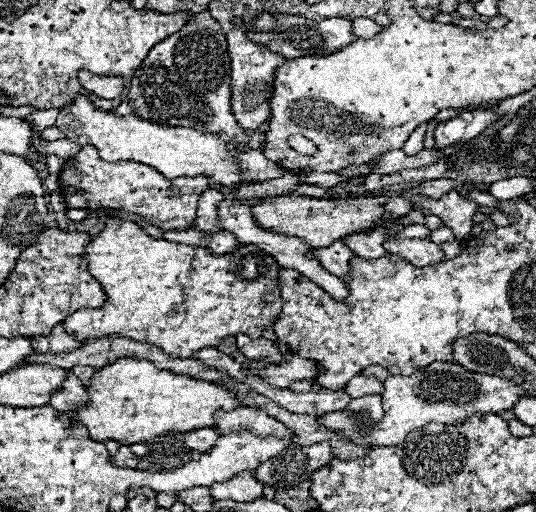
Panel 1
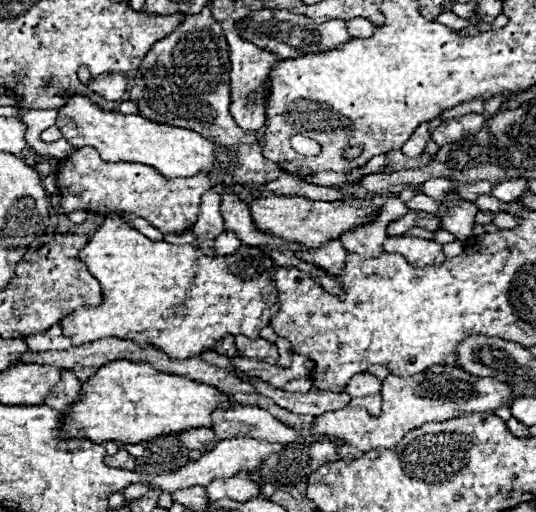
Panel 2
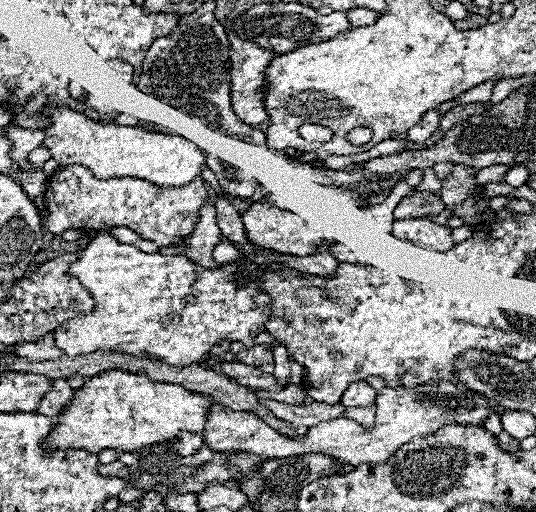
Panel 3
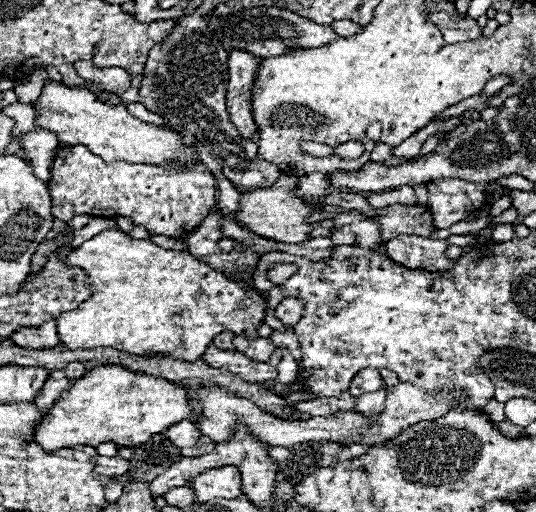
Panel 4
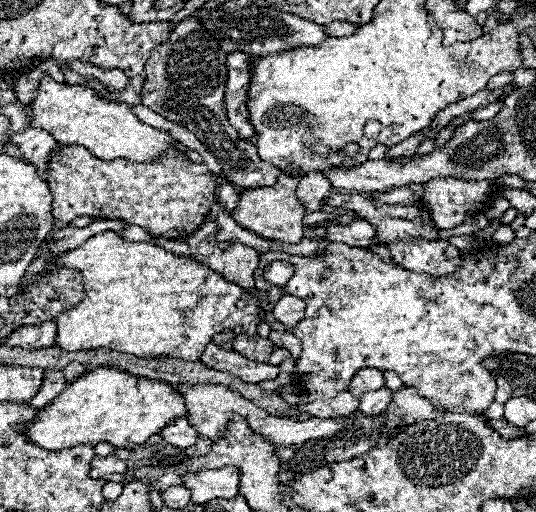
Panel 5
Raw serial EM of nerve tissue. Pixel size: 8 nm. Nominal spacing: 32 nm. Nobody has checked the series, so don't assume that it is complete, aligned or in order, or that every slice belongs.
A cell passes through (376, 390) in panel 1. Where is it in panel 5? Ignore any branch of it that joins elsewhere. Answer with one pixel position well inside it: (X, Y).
(372, 379)

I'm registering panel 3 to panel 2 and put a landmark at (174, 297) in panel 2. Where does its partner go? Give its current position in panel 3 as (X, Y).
(170, 305)

